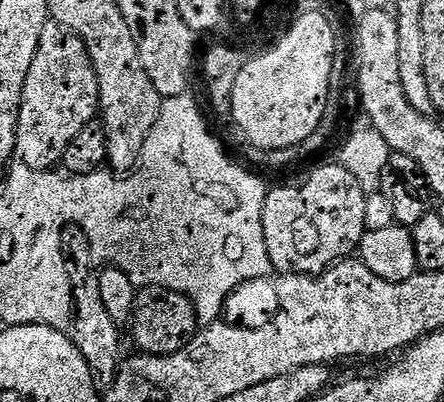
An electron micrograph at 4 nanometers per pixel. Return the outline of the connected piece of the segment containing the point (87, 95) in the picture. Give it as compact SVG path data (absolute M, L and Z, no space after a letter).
M46 25L35 60L31 60L31 72L27 72L27 84L23 84L16 161L27 170L52 171L60 163L63 152L67 152L67 144L98 117L100 104L99 84L85 45L62 27Z

